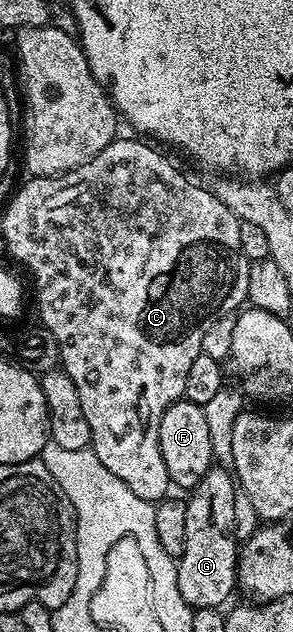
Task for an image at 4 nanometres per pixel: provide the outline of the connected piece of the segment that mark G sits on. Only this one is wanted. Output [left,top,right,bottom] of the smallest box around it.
[176,468,240,610]

